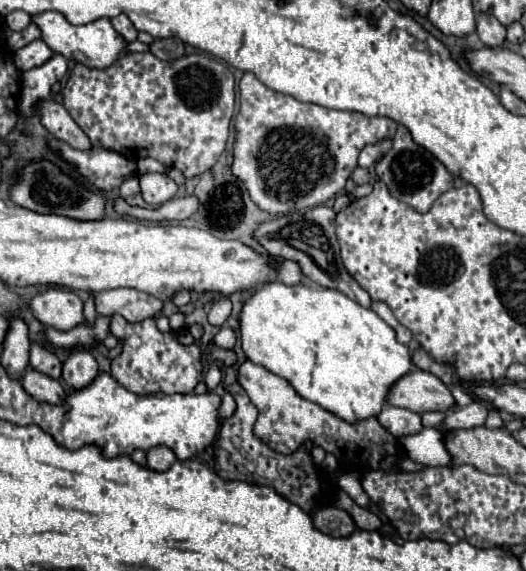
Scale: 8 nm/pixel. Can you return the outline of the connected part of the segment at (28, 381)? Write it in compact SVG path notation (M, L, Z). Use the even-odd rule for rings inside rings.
M33 367L25 369L21 383L37 401L51 403L51 405L59 405L65 401L65 391L63 391L61 383L57 379L51 379L49 375L35 371Z

